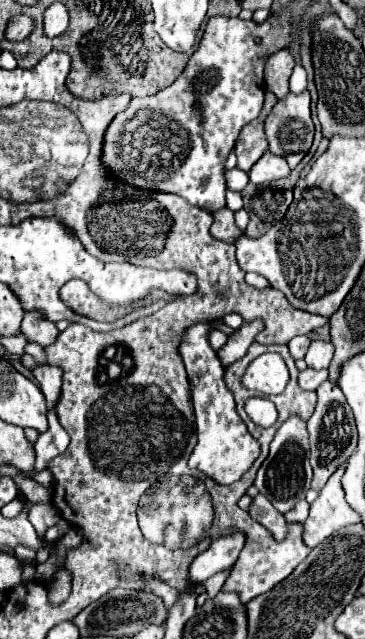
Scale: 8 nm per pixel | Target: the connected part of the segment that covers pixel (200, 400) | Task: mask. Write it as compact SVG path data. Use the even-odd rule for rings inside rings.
M202 322L188 328L180 340L178 354L184 360L184 368L192 386L194 398L194 414L196 414L196 434L198 444L190 456L188 466L192 470L200 470L218 484L232 484L236 482L256 460L260 446L248 434L246 424L234 410L234 398L222 380L224 368L220 364L218 354L208 344L208 334L213 330L208 322Z

